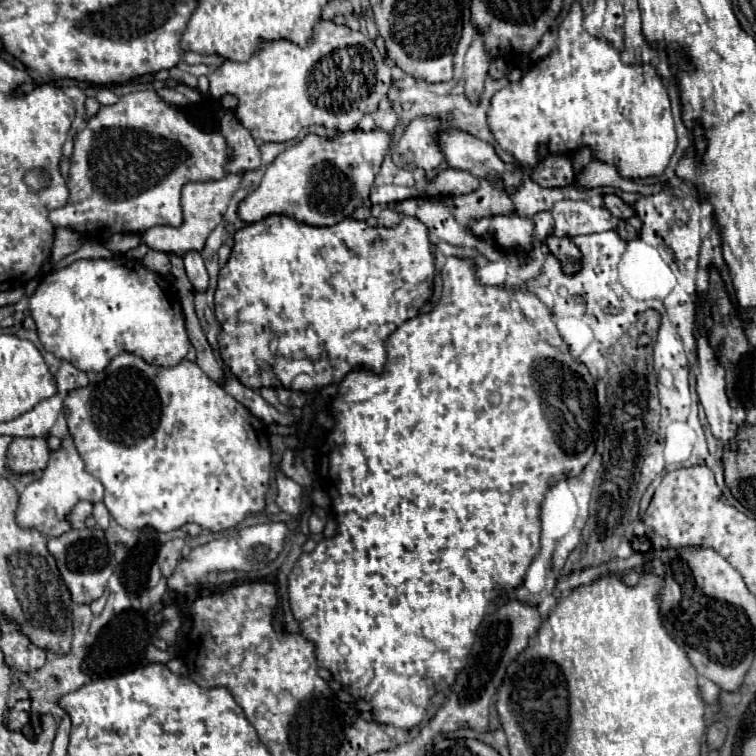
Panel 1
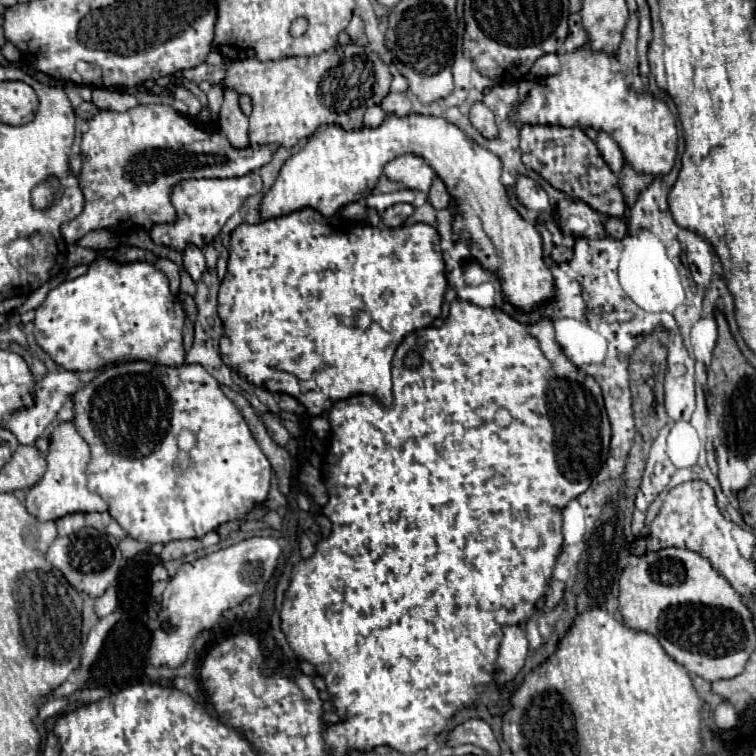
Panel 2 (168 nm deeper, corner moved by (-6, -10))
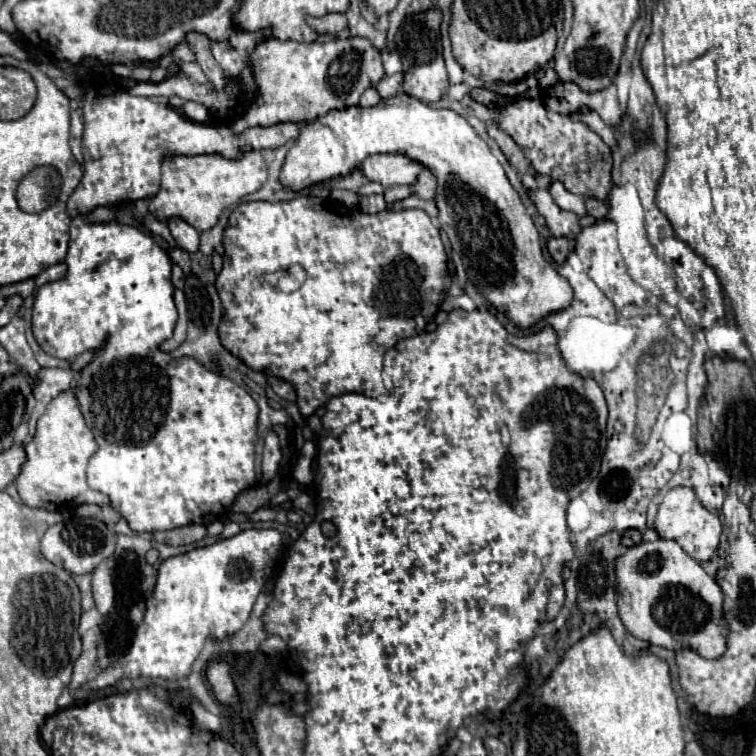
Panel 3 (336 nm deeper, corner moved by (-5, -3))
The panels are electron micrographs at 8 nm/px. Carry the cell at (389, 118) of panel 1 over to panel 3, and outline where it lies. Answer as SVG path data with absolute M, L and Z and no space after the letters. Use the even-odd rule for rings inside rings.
M394 75L394 77L384 77L378 85L376 85L376 91L380 93L382 99L388 99L388 97L394 97L400 87L402 87L402 75Z

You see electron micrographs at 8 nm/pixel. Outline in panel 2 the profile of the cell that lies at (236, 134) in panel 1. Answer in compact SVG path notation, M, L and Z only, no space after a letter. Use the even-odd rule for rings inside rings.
M225 86L223 88L223 106L221 106L221 114L219 114L219 126L235 148L249 146L247 124L249 124L249 120L239 108L239 94L233 88Z

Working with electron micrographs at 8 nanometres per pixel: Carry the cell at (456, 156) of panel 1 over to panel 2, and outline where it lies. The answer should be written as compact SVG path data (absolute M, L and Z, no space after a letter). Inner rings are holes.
M387 114L377 128L343 130L337 124L317 128L307 144L283 164L275 184L261 202L261 216L275 218L301 208L315 208L323 216L333 216L339 208L355 202L359 194L369 194L383 174L383 166L403 154L421 156L443 180L455 202L453 232L459 242L471 248L473 260L499 278L507 302L521 312L533 312L545 300L553 300L553 276L543 262L541 234L511 206L499 180L501 160L445 118Z

